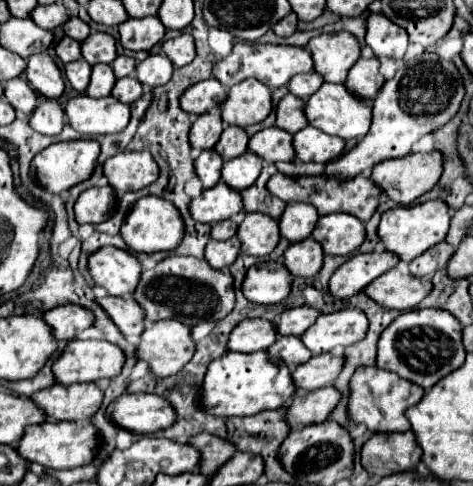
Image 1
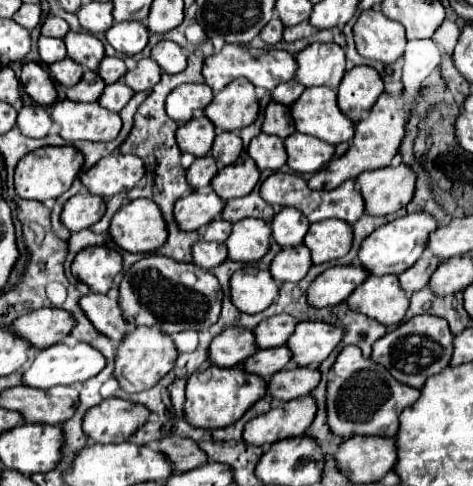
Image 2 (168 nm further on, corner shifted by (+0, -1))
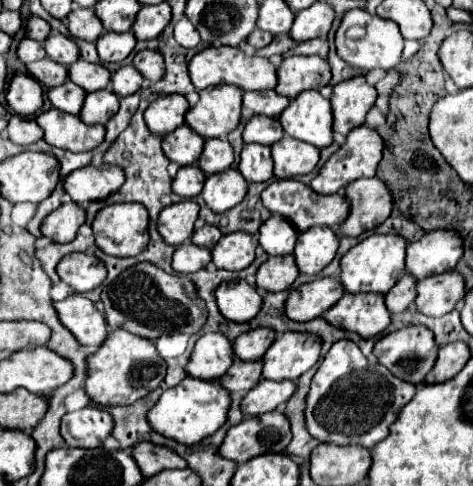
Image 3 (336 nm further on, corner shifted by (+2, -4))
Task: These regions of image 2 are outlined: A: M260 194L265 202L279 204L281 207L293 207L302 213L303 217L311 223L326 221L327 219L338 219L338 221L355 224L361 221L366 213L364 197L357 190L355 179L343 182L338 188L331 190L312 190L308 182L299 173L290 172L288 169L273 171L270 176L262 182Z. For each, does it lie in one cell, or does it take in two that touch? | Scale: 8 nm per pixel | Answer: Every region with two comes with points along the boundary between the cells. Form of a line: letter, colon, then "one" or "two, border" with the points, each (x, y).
A: one

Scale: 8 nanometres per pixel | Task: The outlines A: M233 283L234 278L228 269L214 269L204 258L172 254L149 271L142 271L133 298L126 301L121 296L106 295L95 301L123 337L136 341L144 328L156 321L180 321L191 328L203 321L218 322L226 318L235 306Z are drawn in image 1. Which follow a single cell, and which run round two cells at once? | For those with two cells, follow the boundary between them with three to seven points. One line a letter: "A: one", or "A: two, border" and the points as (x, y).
A: two, border (133, 297), (133, 300), (142, 311), (142, 321), (146, 326)

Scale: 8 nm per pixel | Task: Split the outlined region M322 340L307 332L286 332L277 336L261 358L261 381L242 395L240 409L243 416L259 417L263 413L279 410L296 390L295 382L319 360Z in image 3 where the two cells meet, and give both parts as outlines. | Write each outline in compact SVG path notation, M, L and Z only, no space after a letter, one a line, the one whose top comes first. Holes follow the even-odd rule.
M307 332L277 336L261 358L261 378L296 382L319 360L322 340Z
M261 378L254 388L242 395L240 409L243 416L259 417L263 413L279 410L296 390L293 381L272 381Z

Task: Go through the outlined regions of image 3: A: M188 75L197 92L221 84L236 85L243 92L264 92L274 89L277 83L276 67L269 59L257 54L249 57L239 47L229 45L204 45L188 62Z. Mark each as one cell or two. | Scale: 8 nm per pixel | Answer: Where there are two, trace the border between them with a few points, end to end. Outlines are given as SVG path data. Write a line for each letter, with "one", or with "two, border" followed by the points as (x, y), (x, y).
A: one

